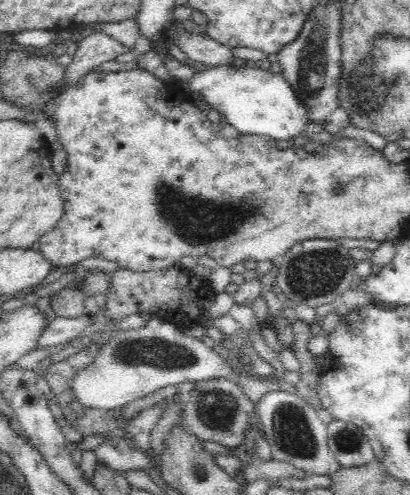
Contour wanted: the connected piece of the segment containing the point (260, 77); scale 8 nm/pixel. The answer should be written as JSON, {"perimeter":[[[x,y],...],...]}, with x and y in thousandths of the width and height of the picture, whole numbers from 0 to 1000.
{"perimeter":[[[549,129],[476,145],[459,162],[459,172],[468,186],[483,186],[510,214],[527,218],[556,251],[588,271],[646,273],[668,285],[698,283],[712,289],[724,273],[759,259],[751,222],[685,147],[671,149],[632,135],[563,137]]]}

